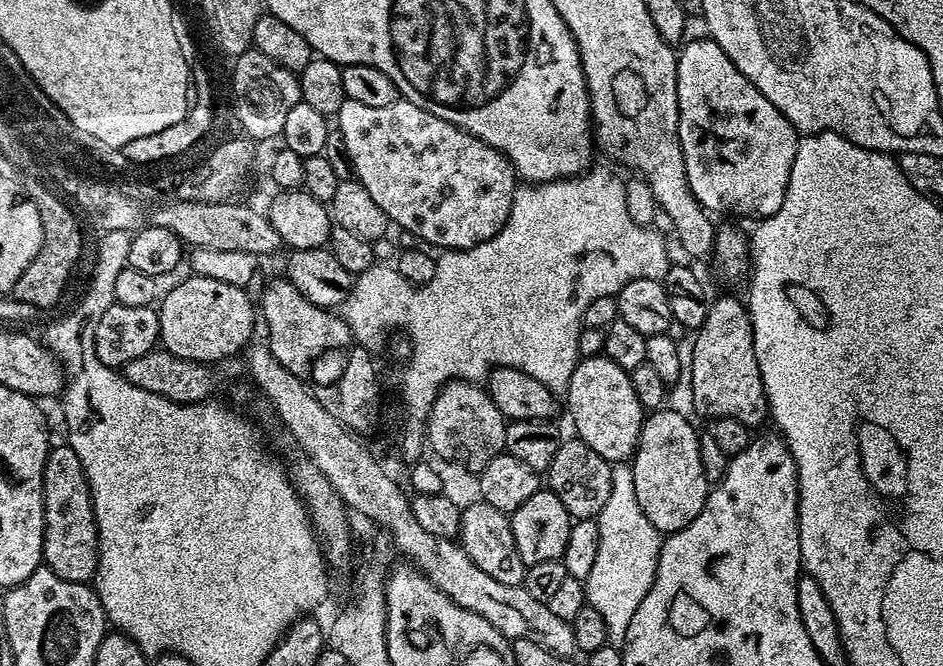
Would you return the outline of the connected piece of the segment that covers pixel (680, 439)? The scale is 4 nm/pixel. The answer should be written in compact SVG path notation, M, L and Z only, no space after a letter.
M656 410L649 415L652 417L649 418L648 425L641 430L640 441L639 438L635 441L634 451L630 456L632 485L638 498L638 506L643 510L644 517L661 534L671 534L686 527L698 511L694 500L699 501L706 492L706 481L700 471L699 459L692 458L687 464L684 420L678 413L668 411Z

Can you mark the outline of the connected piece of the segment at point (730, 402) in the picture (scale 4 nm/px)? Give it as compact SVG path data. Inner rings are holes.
M719 299L709 310L714 316L707 316L703 327L695 333L696 345L692 348L692 392L696 395L697 402L709 412L709 417L732 416L736 420L747 421L751 412L763 413L768 407L758 362L754 358L752 323L748 321L748 312L743 303L738 305L738 314L734 316L726 314L726 306L722 306L722 301Z

